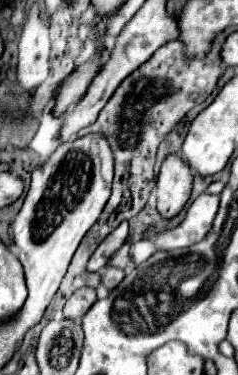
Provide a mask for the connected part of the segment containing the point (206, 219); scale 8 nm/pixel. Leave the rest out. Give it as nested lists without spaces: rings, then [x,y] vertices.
[[[201,194],[187,208],[187,216],[181,226],[169,228],[169,230],[159,230],[159,232],[157,232],[157,228],[151,228],[147,232],[147,238],[153,240],[161,250],[187,248],[205,238],[217,210],[219,210],[219,196]]]

